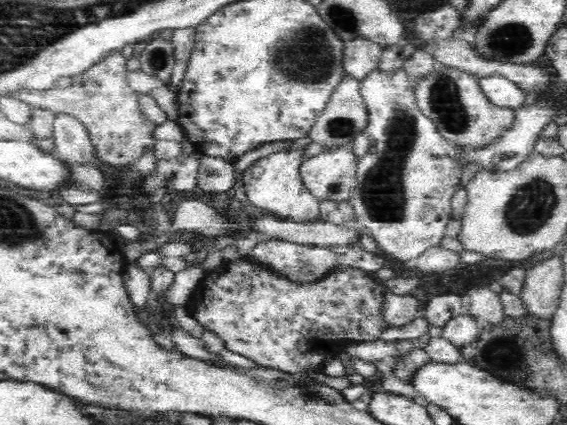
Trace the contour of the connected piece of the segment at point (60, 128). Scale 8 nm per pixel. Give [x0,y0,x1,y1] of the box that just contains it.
[52,112,95,166]

